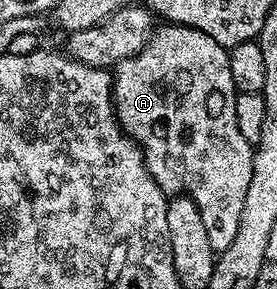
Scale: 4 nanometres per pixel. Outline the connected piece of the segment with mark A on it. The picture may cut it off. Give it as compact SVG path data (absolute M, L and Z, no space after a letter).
M170 23L162 27L152 32L141 51L114 66L111 100L115 103L115 119L139 146L145 167L157 187L166 195L191 197L199 208L205 231L209 231L209 243L213 243L216 254L221 254L237 236L245 191L249 191L249 175L253 175L253 145L237 127L237 90L229 72L229 52L217 39L205 35L205 31Z

